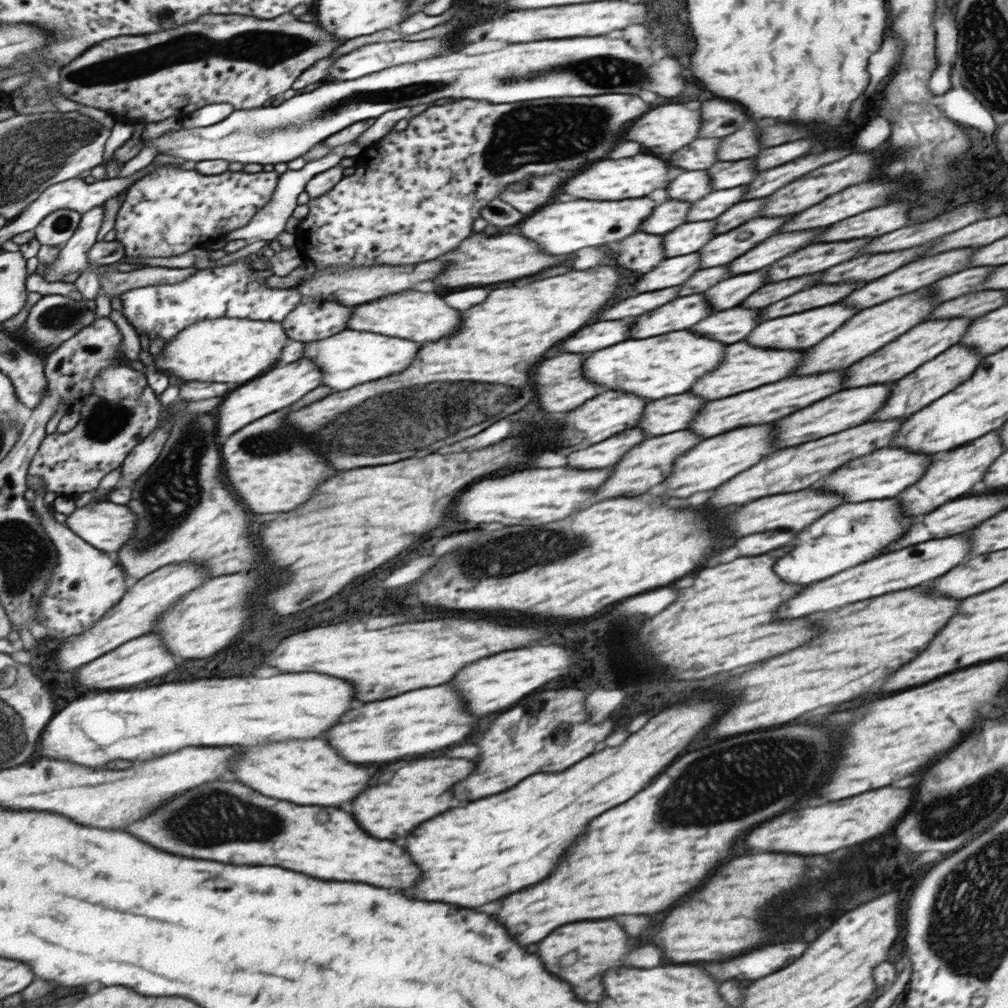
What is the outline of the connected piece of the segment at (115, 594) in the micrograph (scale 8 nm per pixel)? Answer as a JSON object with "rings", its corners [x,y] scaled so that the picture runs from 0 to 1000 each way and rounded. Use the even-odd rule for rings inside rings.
{"rings":[[[40,485],[37,490],[34,506],[59,547],[59,558],[54,566],[54,574],[44,589],[45,593],[41,594],[38,618],[47,623],[48,633],[69,633],[91,625],[91,622],[95,622],[95,618],[103,614],[107,606],[114,605],[115,601],[118,601],[119,596],[128,586],[125,581],[125,569],[111,556],[107,548],[99,548],[99,544],[87,540],[73,526],[69,526],[65,520],[56,516],[50,504],[52,493],[50,488]]]}

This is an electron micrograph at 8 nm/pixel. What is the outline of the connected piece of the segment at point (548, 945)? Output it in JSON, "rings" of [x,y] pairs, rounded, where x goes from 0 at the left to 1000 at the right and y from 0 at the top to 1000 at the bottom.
{"rings":[[[579,913],[579,917],[562,917],[560,921],[552,921],[544,933],[534,937],[532,946],[540,956],[544,956],[544,960],[548,960],[548,964],[552,964],[552,968],[556,968],[556,972],[563,972],[579,992],[593,994],[599,990],[597,966],[603,960],[615,958],[617,946],[627,942],[629,937],[631,935],[627,935],[609,913]]]}

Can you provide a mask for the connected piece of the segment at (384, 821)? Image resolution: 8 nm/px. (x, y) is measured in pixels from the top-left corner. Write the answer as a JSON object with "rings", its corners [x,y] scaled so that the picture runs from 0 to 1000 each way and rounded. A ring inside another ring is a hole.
{"rings":[[[417,752],[417,754],[395,754],[389,756],[385,760],[381,760],[377,766],[373,766],[373,774],[369,774],[369,782],[365,782],[365,786],[361,786],[361,790],[357,790],[357,794],[353,794],[351,798],[351,808],[353,813],[357,813],[357,817],[361,817],[361,821],[365,821],[365,825],[369,825],[369,829],[377,831],[377,833],[389,833],[405,829],[411,819],[442,806],[448,800],[448,788],[444,786],[448,782],[448,776],[452,778],[454,774],[460,774],[464,770],[464,762],[466,766],[470,764],[470,756],[462,754],[462,752]]]}

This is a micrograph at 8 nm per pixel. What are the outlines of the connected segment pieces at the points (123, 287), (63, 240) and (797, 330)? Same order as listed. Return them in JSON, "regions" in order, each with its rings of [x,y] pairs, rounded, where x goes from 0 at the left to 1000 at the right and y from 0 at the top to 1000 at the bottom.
{"regions":[[[[148,265],[143,267],[132,267],[128,270],[108,270],[101,272],[101,287],[109,296],[115,293],[123,292],[133,286],[141,284],[175,282],[185,277],[188,277],[190,272],[198,269],[197,266],[166,266],[166,265]]],[[[58,208],[40,221],[35,228],[36,236],[42,242],[63,245],[72,237],[81,218],[82,212],[77,208]]],[[[823,302],[823,304],[794,310],[794,312],[786,312],[786,313],[780,313],[780,315],[770,315],[770,317],[756,319],[754,325],[750,325],[750,329],[746,329],[746,333],[742,333],[742,339],[750,341],[752,345],[796,347],[796,345],[804,345],[810,339],[823,333],[831,323],[835,323],[845,313],[847,313],[847,308],[843,308],[843,306],[835,304],[835,302]]]]}

